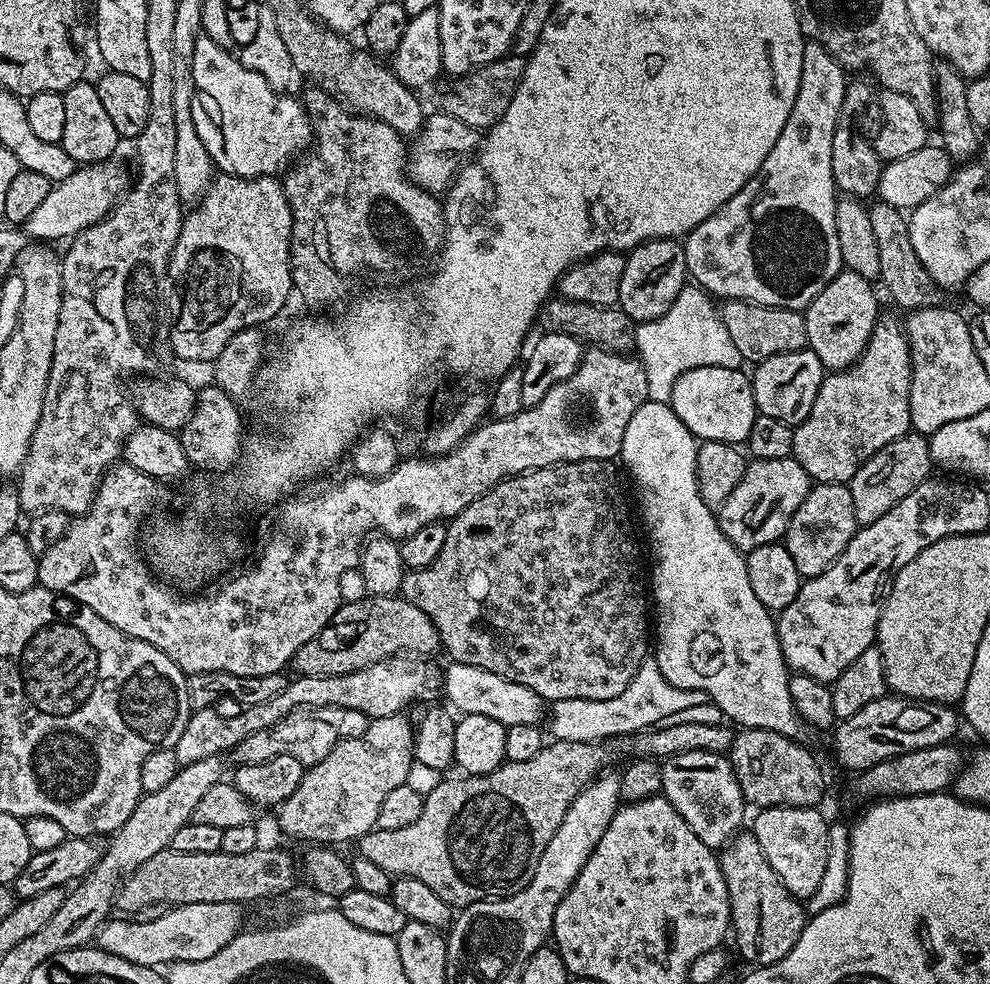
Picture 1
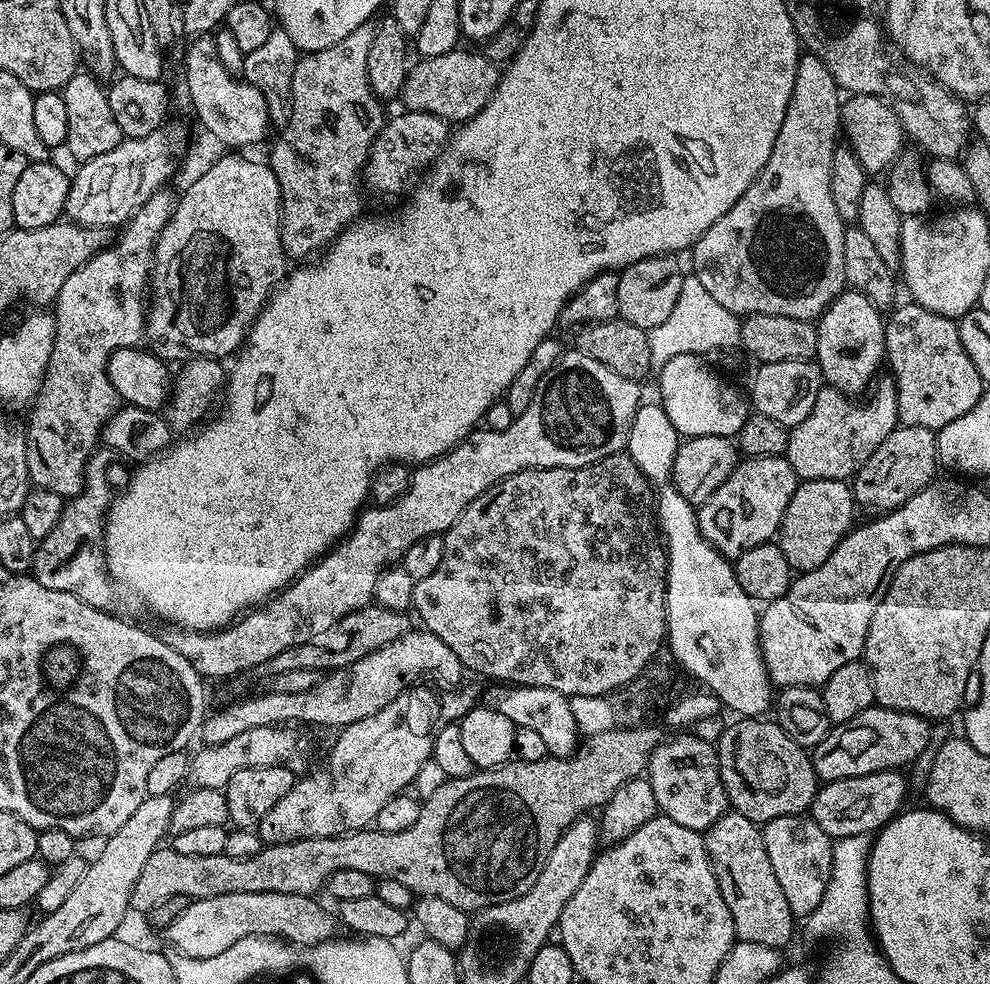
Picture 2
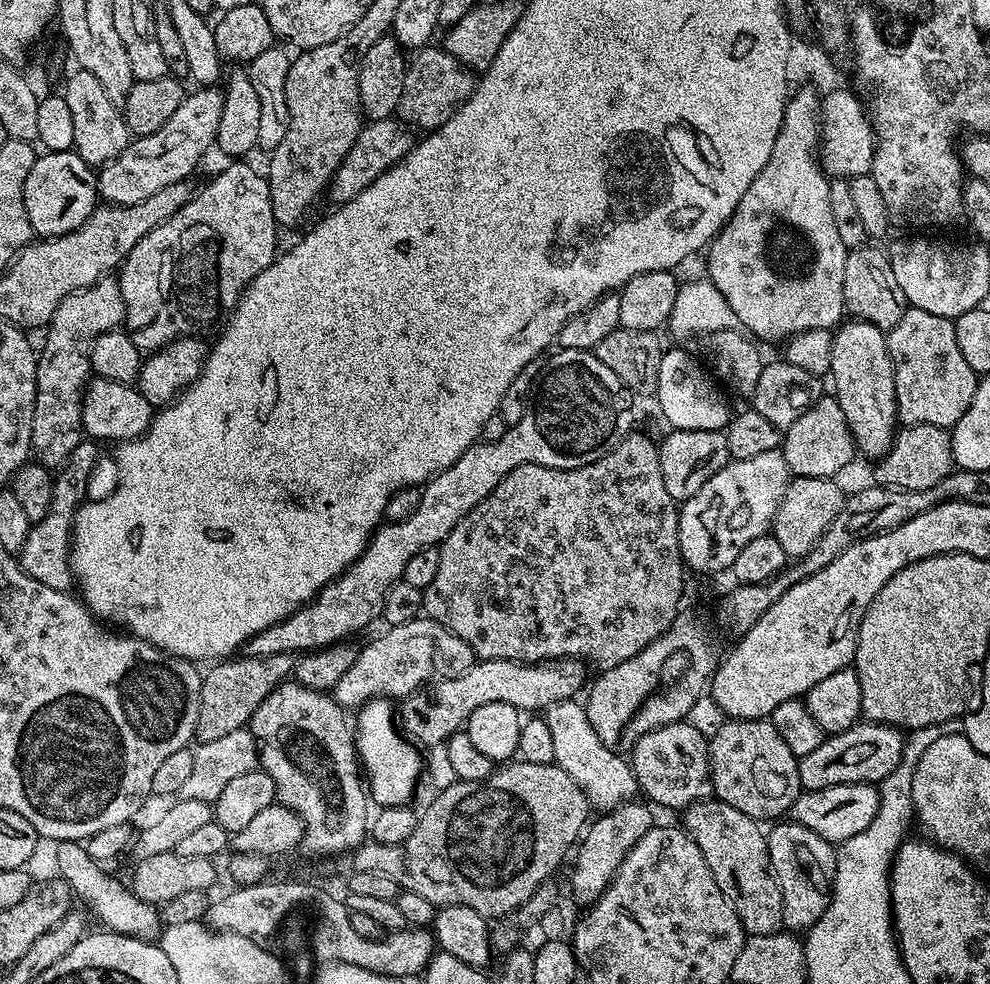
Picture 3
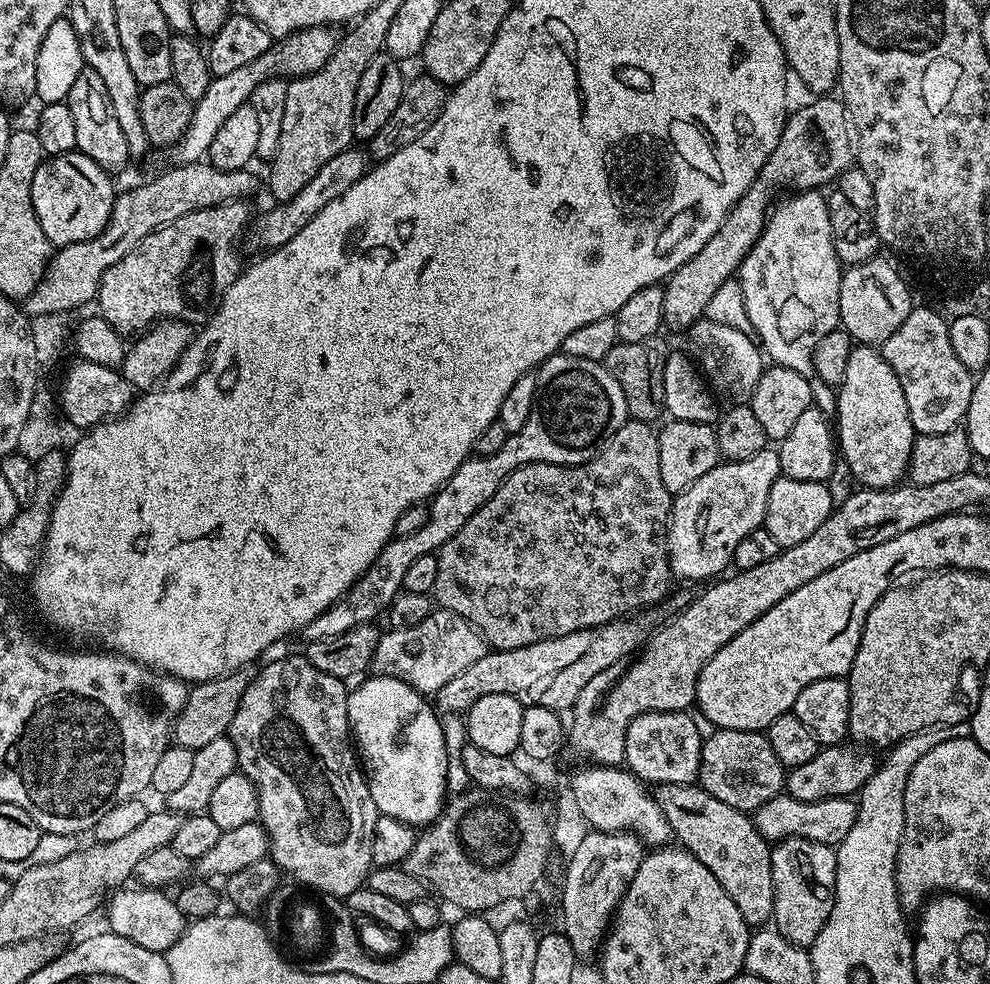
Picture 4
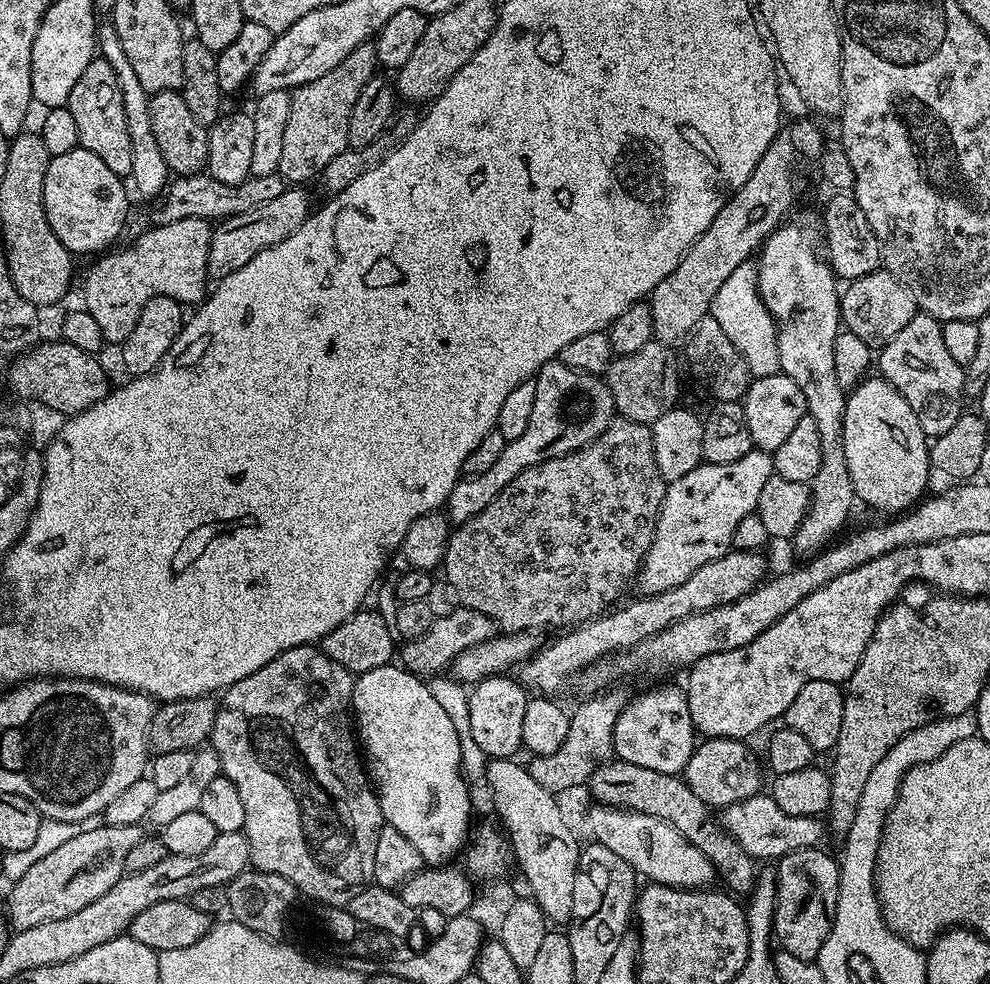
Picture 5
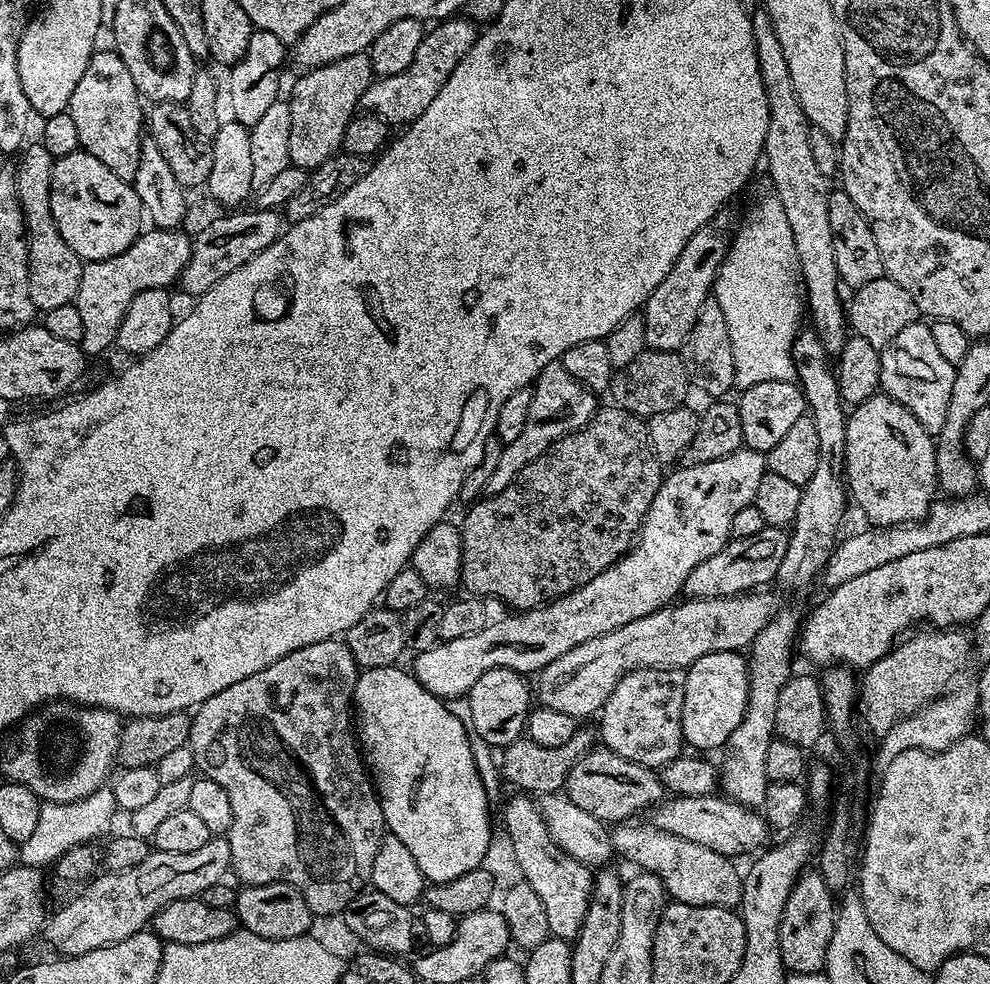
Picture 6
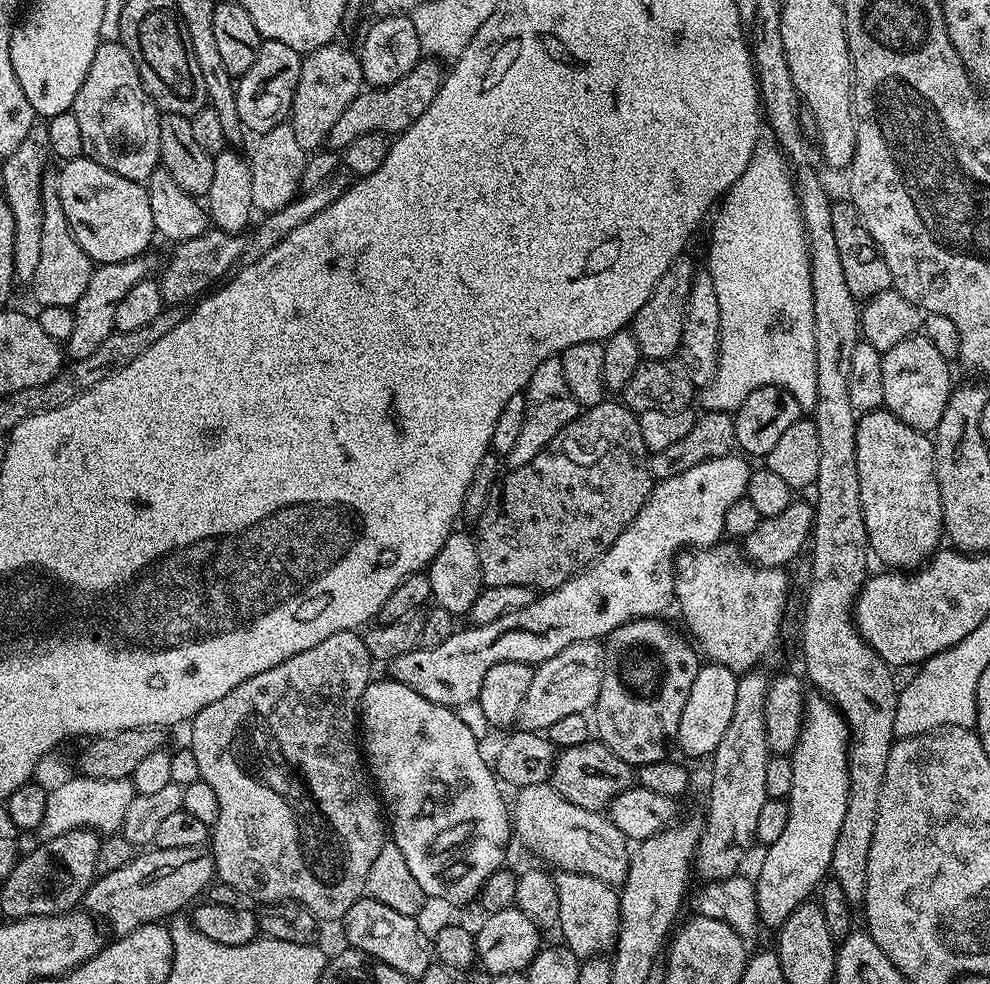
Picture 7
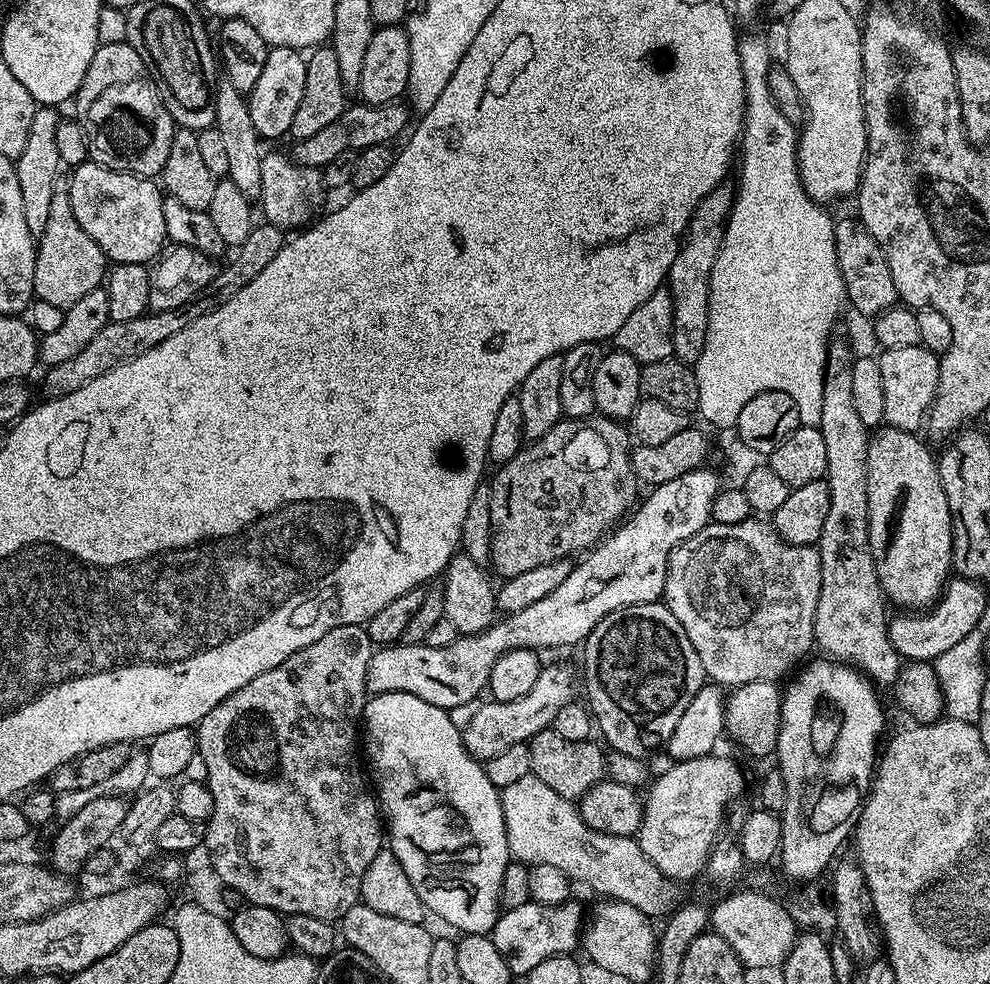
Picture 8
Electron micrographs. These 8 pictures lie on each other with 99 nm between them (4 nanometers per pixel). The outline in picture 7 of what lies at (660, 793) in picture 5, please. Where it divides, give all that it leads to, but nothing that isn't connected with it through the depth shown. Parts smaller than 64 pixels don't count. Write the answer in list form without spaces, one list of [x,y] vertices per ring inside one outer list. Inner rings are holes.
[[[590,738],[584,744],[559,749],[556,760],[552,763],[550,783],[566,802],[574,802],[574,806],[582,806],[582,810],[600,812],[607,809],[612,799],[633,787],[634,768],[626,763],[618,754],[614,754],[599,739]]]

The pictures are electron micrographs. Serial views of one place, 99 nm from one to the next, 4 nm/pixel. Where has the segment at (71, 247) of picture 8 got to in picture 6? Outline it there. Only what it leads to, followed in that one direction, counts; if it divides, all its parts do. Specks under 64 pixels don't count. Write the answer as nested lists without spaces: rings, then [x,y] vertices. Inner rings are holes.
[[[32,143],[19,153],[16,181],[18,182],[18,198],[22,202],[22,214],[28,231],[30,298],[34,298],[34,306],[41,313],[45,313],[54,310],[54,306],[66,306],[75,301],[78,294],[78,282],[82,282],[85,261],[81,260],[78,254],[74,254],[70,246],[66,246],[66,238],[58,234],[54,214],[50,214],[50,182],[57,157],[52,156],[44,144]]]

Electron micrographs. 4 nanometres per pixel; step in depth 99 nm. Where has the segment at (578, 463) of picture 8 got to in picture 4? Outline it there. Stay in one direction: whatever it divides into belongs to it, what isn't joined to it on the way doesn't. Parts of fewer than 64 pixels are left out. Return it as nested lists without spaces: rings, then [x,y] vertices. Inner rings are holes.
[[[629,419],[628,423],[612,435],[611,440],[603,445],[600,453],[585,464],[527,464],[514,470],[498,486],[494,498],[486,502],[447,540],[438,553],[438,582],[434,589],[434,600],[437,605],[462,618],[466,618],[484,635],[484,639],[496,650],[514,650],[518,646],[530,646],[550,638],[574,634],[583,628],[600,628],[611,620],[619,620],[629,614],[636,614],[639,608],[647,604],[656,604],[664,595],[667,597],[668,583],[674,580],[672,567],[668,564],[668,520],[672,517],[673,493],[666,490],[658,466],[658,432],[651,423],[643,420]]]

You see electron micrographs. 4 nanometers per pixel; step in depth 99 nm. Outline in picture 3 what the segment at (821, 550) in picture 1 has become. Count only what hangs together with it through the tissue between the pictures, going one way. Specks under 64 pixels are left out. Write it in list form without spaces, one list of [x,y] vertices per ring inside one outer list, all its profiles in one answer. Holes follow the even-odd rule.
[[[798,476],[789,479],[786,490],[782,494],[782,502],[778,502],[778,510],[772,519],[770,535],[778,538],[782,550],[786,550],[789,558],[799,558],[808,553],[822,538],[822,534],[838,518],[846,499],[846,492],[836,485],[832,478],[806,478]]]

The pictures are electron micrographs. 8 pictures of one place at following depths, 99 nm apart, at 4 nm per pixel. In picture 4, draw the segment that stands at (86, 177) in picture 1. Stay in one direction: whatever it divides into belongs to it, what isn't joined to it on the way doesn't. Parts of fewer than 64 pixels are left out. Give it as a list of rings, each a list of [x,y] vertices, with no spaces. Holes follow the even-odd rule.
[[[328,26],[295,32],[294,35],[275,43],[266,54],[262,54],[261,58],[255,59],[249,65],[235,69],[233,73],[215,77],[207,87],[206,93],[193,105],[191,126],[185,130],[180,140],[171,145],[168,152],[173,158],[171,161],[176,164],[201,163],[207,157],[210,143],[214,140],[214,135],[218,134],[222,123],[244,104],[249,103],[257,86],[262,82],[305,76],[321,69],[329,61],[330,54],[338,43],[337,35],[334,36],[333,32],[335,31]]]

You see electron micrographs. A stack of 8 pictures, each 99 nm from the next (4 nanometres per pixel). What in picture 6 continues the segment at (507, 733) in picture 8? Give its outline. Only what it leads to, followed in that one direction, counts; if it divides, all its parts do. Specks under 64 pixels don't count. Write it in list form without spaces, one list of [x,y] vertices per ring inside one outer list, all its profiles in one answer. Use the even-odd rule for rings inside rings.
[[[753,590],[738,596],[684,598],[667,608],[659,608],[654,614],[646,614],[646,618],[626,622],[618,630],[590,638],[540,669],[539,703],[561,714],[595,717],[627,672],[639,668],[686,670],[706,654],[747,649],[778,607],[775,594],[768,591],[772,590]]]

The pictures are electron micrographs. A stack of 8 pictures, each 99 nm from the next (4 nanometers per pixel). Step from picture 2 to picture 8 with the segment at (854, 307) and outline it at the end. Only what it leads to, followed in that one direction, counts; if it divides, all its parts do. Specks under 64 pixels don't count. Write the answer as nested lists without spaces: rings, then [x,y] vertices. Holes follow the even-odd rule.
[[[881,427],[868,445],[868,533],[880,591],[900,610],[928,610],[944,594],[953,575],[952,515],[938,471],[938,460],[915,432]]]

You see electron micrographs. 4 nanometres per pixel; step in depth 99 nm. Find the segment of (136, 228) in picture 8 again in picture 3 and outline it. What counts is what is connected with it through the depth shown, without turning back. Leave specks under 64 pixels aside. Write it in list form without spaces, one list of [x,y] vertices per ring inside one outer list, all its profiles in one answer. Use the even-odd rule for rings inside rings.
[[[75,150],[45,151],[37,155],[34,166],[30,166],[30,174],[26,174],[24,201],[26,202],[26,214],[30,218],[30,226],[37,237],[61,236],[70,230],[78,230],[78,226],[82,226],[82,222],[89,220],[98,207],[97,173]]]

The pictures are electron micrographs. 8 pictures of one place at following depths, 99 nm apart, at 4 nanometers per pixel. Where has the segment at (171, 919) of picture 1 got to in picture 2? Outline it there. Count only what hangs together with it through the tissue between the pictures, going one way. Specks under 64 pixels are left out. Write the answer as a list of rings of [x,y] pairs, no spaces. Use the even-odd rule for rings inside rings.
[[[218,894],[214,898],[191,901],[166,929],[175,951],[192,958],[214,958],[222,950],[230,950],[234,942],[251,936],[271,936],[293,946],[311,946],[337,935],[338,920],[319,904],[319,899],[302,894]]]

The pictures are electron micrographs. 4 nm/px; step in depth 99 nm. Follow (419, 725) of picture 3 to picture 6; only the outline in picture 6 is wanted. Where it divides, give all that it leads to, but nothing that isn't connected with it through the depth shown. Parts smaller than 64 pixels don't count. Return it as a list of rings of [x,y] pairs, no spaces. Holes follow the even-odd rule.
[[[765,526],[750,538],[732,538],[718,554],[698,562],[684,583],[683,595],[688,598],[711,598],[714,596],[738,596],[753,591],[757,586],[768,586],[775,581],[778,566],[786,555],[788,532],[782,528]]]

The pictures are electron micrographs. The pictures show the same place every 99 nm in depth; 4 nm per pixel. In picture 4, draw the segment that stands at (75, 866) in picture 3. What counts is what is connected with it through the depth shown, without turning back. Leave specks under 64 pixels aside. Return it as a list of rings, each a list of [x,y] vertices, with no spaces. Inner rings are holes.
[[[124,886],[113,891],[107,897],[106,909],[108,908],[107,927],[116,936],[126,938],[142,950],[150,950],[166,954],[182,938],[186,927],[186,921],[182,910],[178,910],[175,899],[167,896],[167,891],[158,888],[146,888],[143,886]]]

